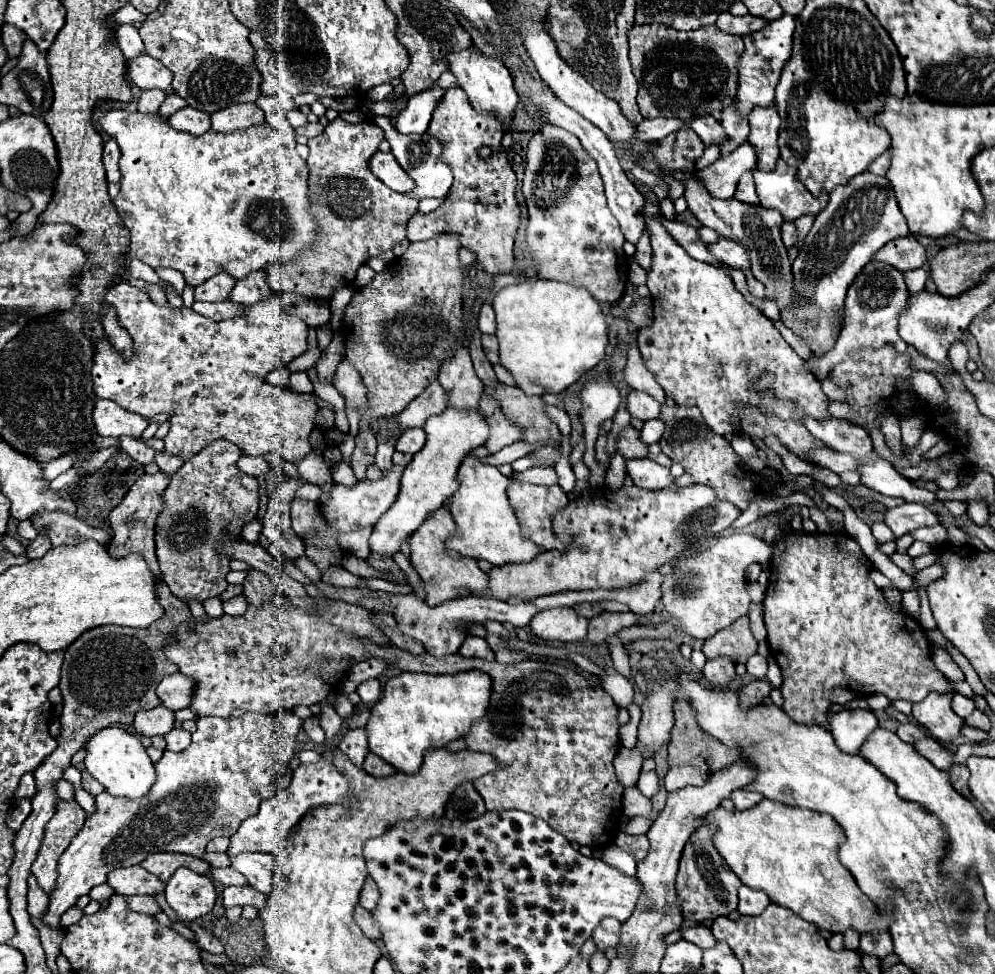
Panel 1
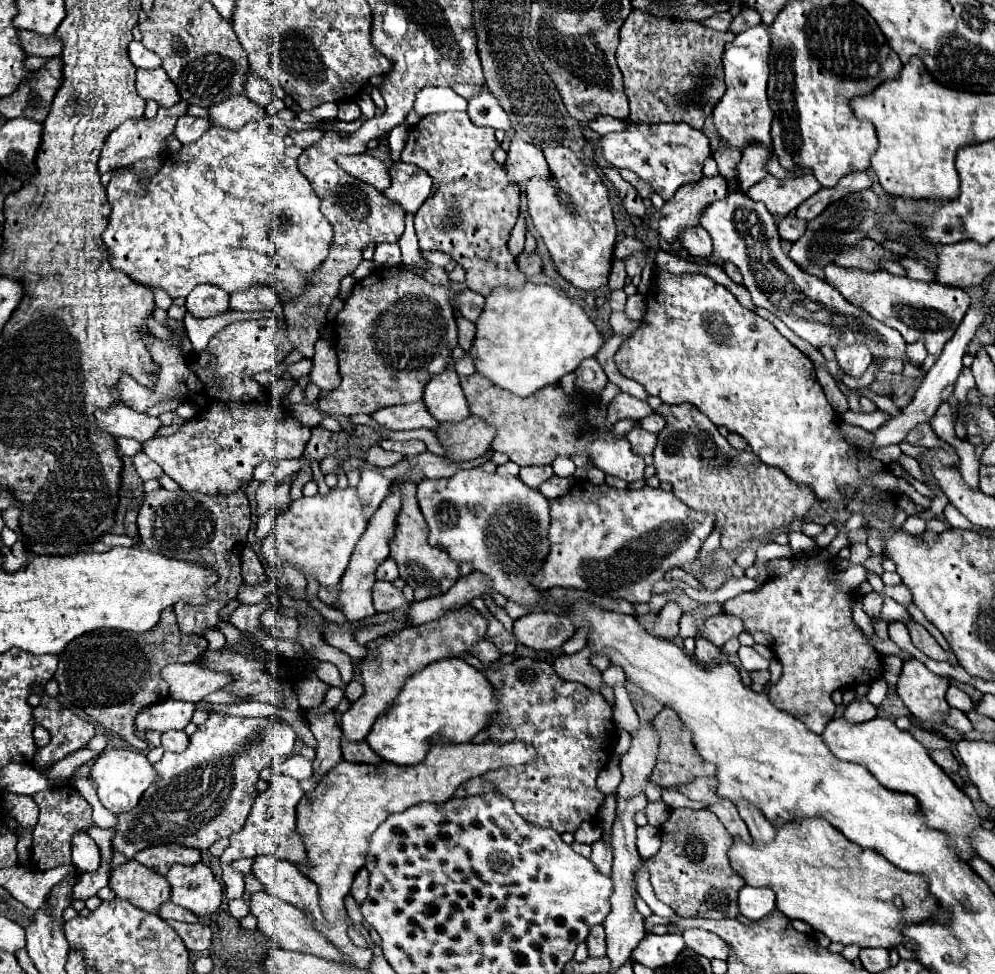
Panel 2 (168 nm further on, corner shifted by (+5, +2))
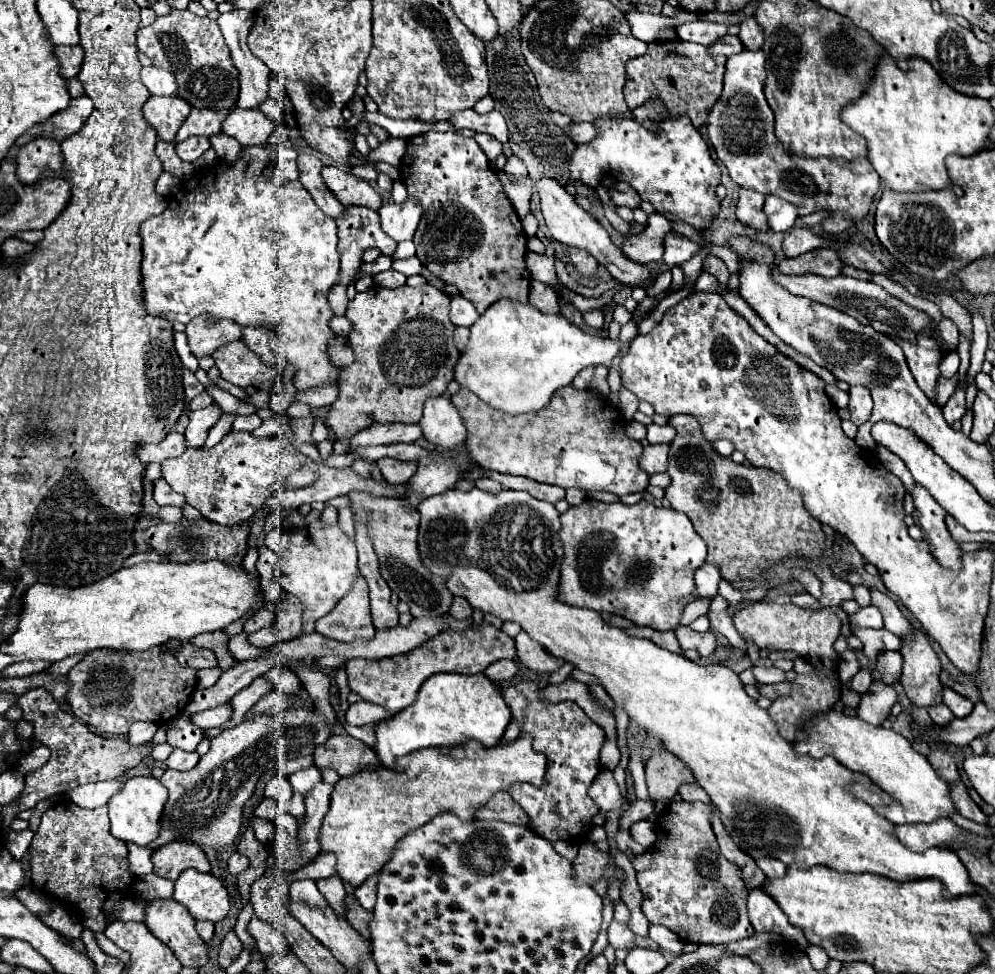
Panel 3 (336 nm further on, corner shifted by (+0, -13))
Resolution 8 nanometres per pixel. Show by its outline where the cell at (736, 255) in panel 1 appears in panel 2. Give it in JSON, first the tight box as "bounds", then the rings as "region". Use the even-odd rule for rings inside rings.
{"bounds":[680,226,712,258],"region":[[[700,226],[688,228],[688,232],[680,232],[680,244],[682,244],[682,248],[688,250],[690,256],[706,258],[712,252],[712,240],[710,240],[708,232],[704,232],[704,228],[700,228]]]}

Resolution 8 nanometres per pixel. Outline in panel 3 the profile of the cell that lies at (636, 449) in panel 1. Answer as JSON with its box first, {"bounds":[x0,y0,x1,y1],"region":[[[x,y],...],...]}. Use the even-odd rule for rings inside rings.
{"bounds":[639,445,669,473],"region":[[[647,445],[639,457],[639,465],[645,473],[663,473],[667,467],[669,445]]]}

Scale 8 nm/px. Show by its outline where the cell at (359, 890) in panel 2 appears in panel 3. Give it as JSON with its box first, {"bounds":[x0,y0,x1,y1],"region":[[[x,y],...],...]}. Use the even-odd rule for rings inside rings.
{"bounds":[355,875,377,911],"region":[[[371,875],[363,885],[359,885],[359,887],[355,889],[355,897],[359,899],[359,903],[361,903],[367,911],[373,911],[375,893],[377,893],[377,875]]]}

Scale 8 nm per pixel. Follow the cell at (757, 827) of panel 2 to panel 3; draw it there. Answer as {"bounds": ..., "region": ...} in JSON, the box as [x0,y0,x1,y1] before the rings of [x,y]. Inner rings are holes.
{"bounds":[757,857,787,877],"region":[[[759,857],[759,859],[757,859],[757,865],[759,865],[759,869],[761,869],[767,877],[781,877],[781,875],[785,875],[785,871],[787,871],[785,863],[781,863],[781,861],[773,859],[773,857]]]}

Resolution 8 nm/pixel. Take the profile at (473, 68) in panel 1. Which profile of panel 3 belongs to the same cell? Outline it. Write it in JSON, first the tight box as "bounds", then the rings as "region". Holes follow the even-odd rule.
{"bounds":[497,171,655,285],"region":[[[499,171],[497,173],[499,179],[501,179],[501,185],[503,185],[503,191],[507,195],[507,199],[511,201],[511,205],[515,207],[517,215],[523,219],[527,213],[529,213],[529,199],[531,199],[531,193],[537,191],[539,197],[541,197],[541,211],[543,211],[543,217],[545,217],[545,223],[551,231],[551,237],[557,239],[559,243],[567,243],[567,245],[577,245],[585,251],[589,251],[595,259],[599,259],[601,265],[605,265],[609,269],[609,273],[621,281],[621,283],[627,283],[627,285],[637,285],[649,277],[655,277],[655,273],[647,267],[647,265],[639,265],[639,263],[633,263],[629,261],[625,255],[621,255],[621,249],[613,245],[613,241],[609,239],[609,233],[599,225],[599,221],[595,221],[589,213],[585,213],[581,207],[575,205],[575,199],[573,195],[569,195],[565,191],[565,187],[549,177],[541,177],[541,179],[531,179],[529,175],[525,177],[519,177],[515,181],[511,181],[511,175]]]}

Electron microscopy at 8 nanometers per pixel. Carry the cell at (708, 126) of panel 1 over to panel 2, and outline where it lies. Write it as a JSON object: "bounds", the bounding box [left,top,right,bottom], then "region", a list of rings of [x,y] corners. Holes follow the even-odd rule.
{"bounds":[712,142,742,182],"region":[[[722,142],[722,146],[720,146],[720,150],[718,152],[714,152],[712,154],[714,156],[714,160],[716,160],[716,164],[718,164],[718,170],[720,170],[720,174],[724,176],[724,178],[728,178],[728,182],[734,182],[736,180],[736,166],[738,166],[738,162],[740,162],[740,158],[742,158],[742,154],[740,152],[734,152],[732,148],[728,148],[724,142]]]}

